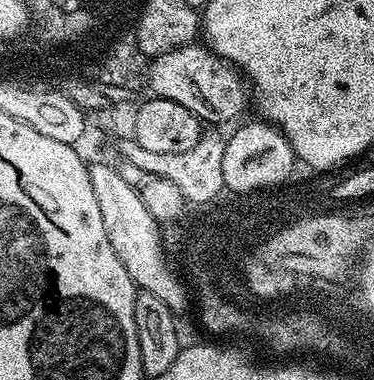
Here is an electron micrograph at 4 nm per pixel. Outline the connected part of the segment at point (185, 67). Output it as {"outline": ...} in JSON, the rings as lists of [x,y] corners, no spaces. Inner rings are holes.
{"outline":[[[205,44],[175,48],[166,54],[156,55],[148,63],[149,94],[154,98],[170,98],[183,104],[187,112],[200,118],[202,123],[238,121],[240,114],[251,106],[251,90],[240,69],[226,58],[214,54]]]}

